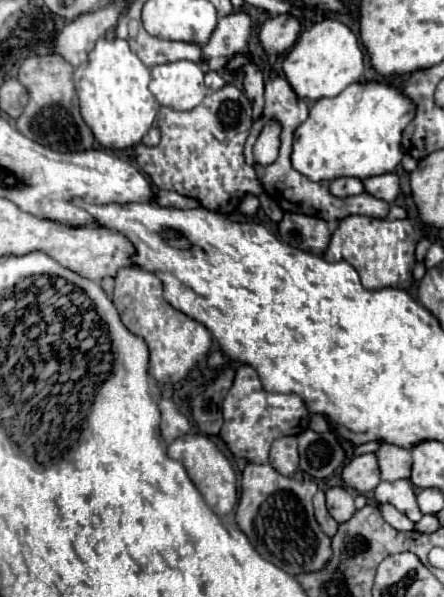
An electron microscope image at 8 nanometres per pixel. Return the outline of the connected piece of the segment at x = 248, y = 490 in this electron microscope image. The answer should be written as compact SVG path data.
M248 462L242 470L242 492L236 506L236 522L256 552L290 576L320 570L332 556L330 538L320 530L312 510L312 496L316 490L318 486L314 480L282 476L270 464Z

